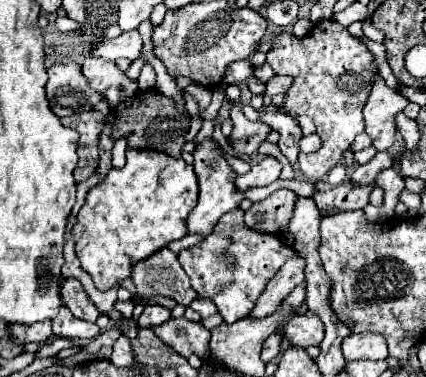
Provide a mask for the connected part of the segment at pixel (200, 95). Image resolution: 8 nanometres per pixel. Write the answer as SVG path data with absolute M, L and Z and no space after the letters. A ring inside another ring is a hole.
M192 84L187 87L187 92L197 100L200 111L204 110L211 102L212 92L211 90L201 87L200 85Z

